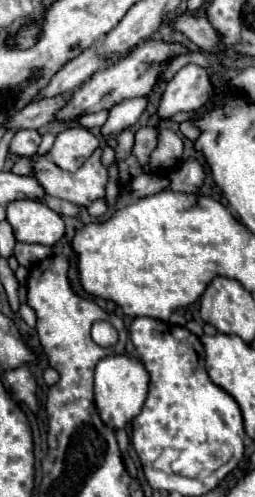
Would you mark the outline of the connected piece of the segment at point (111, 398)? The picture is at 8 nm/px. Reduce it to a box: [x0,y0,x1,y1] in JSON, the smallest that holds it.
[94,354,150,428]

